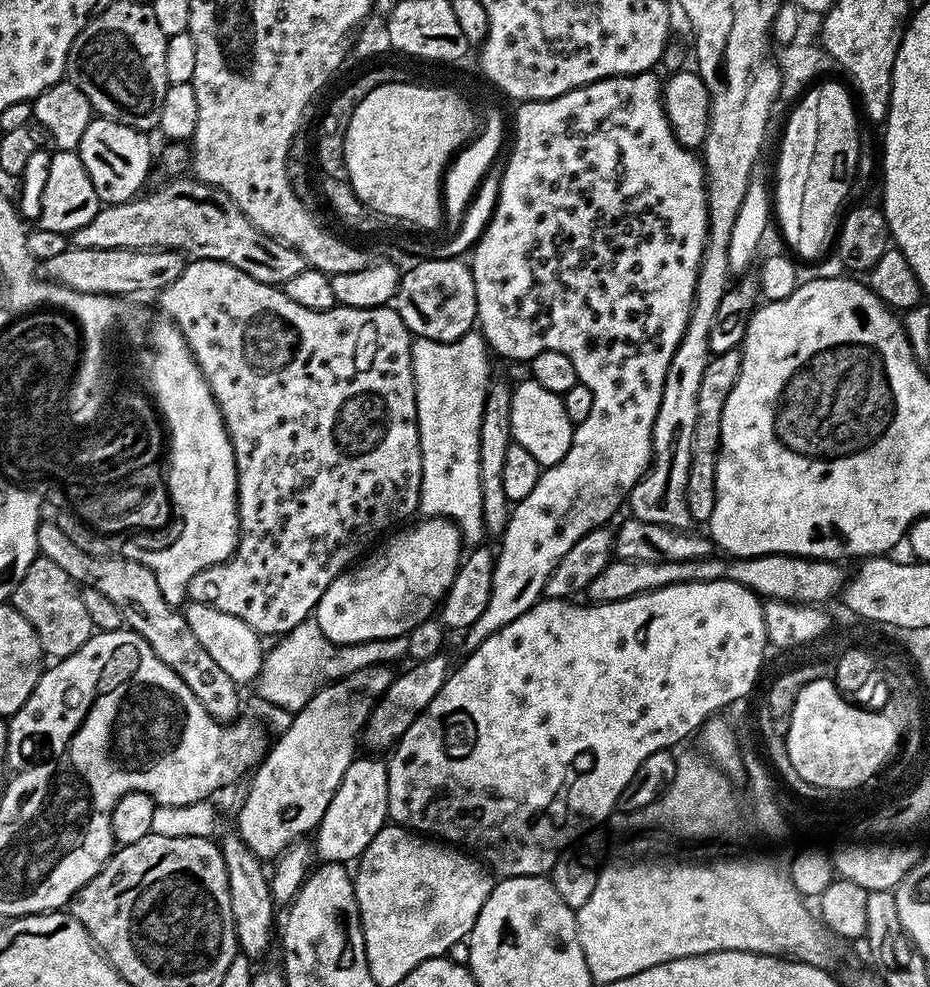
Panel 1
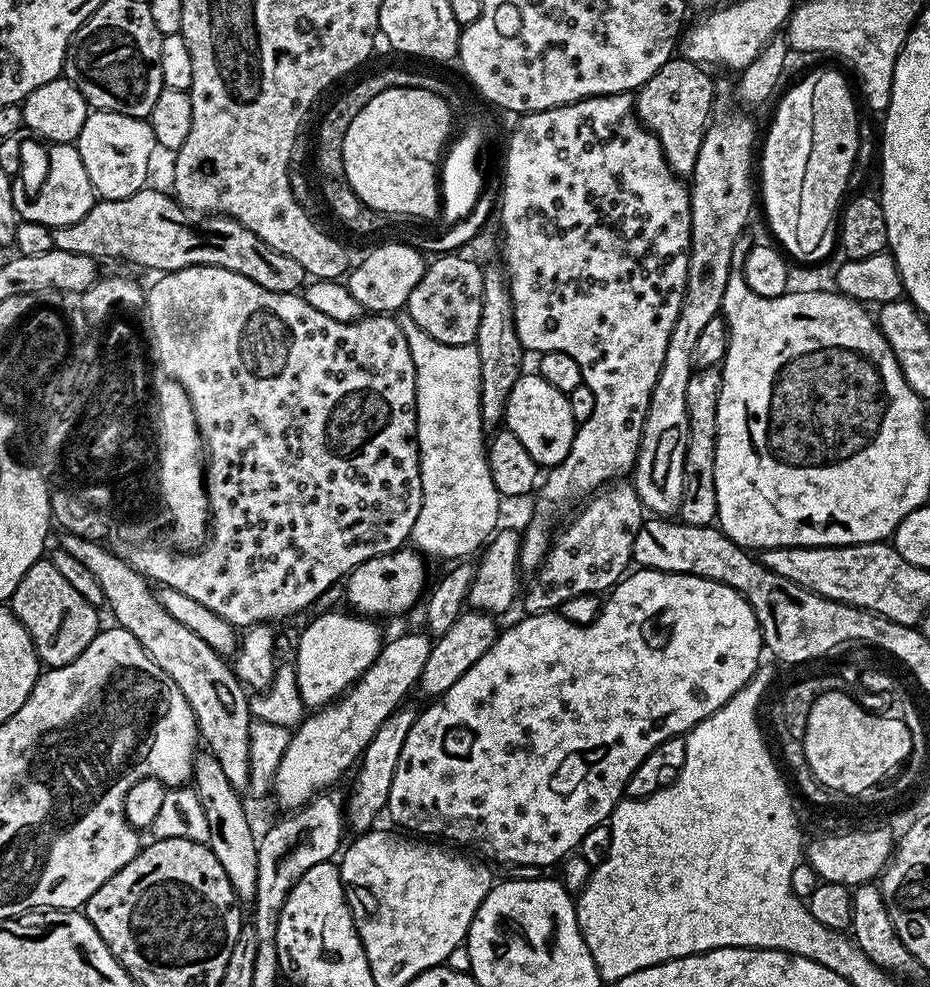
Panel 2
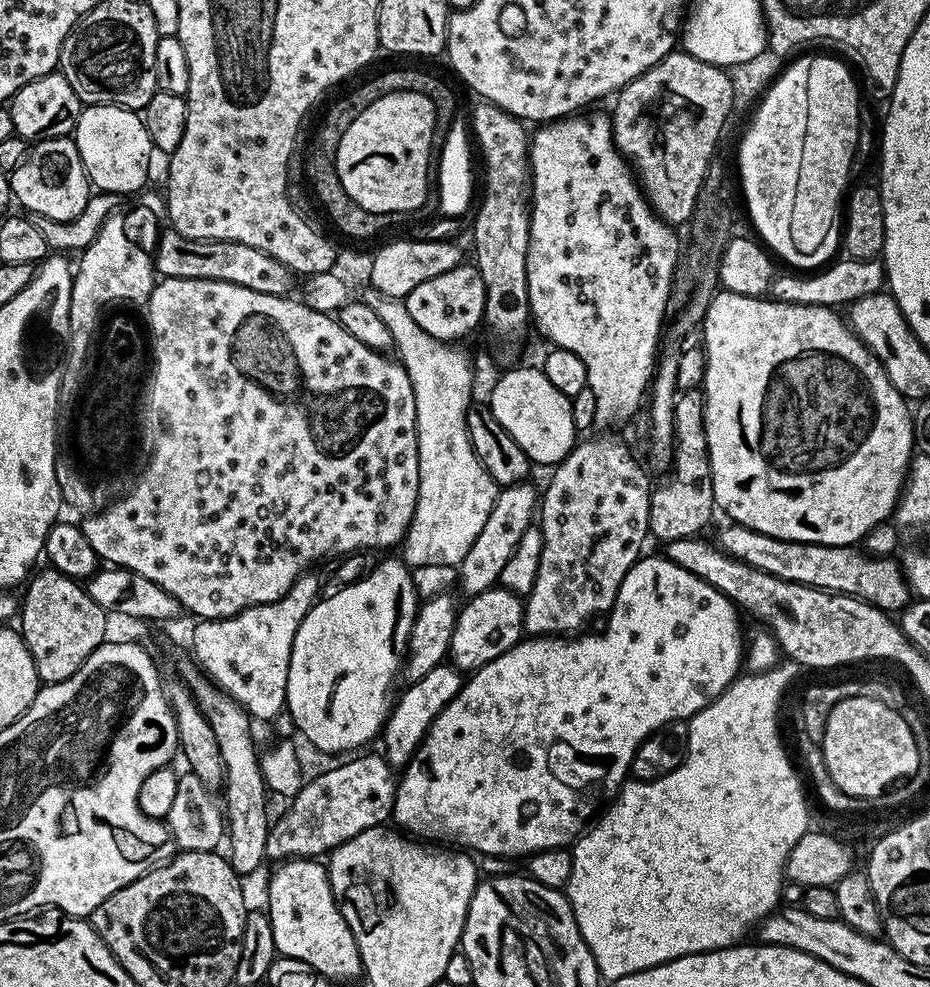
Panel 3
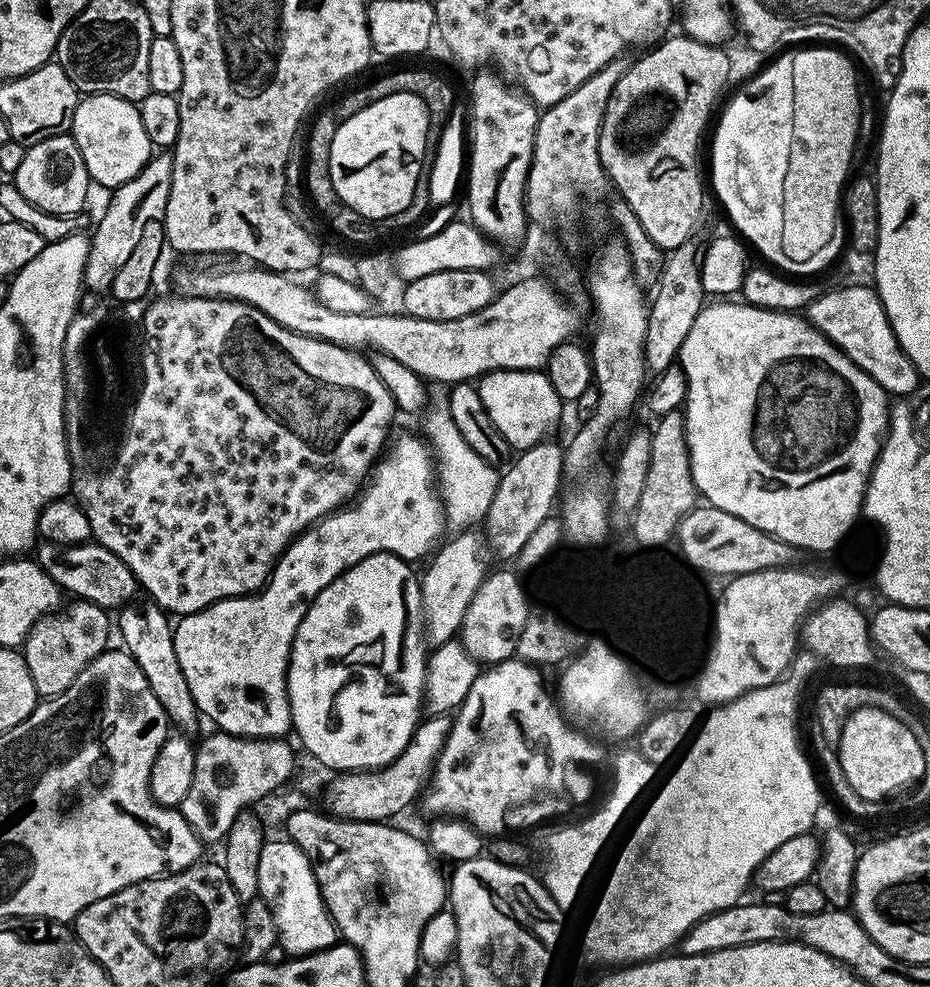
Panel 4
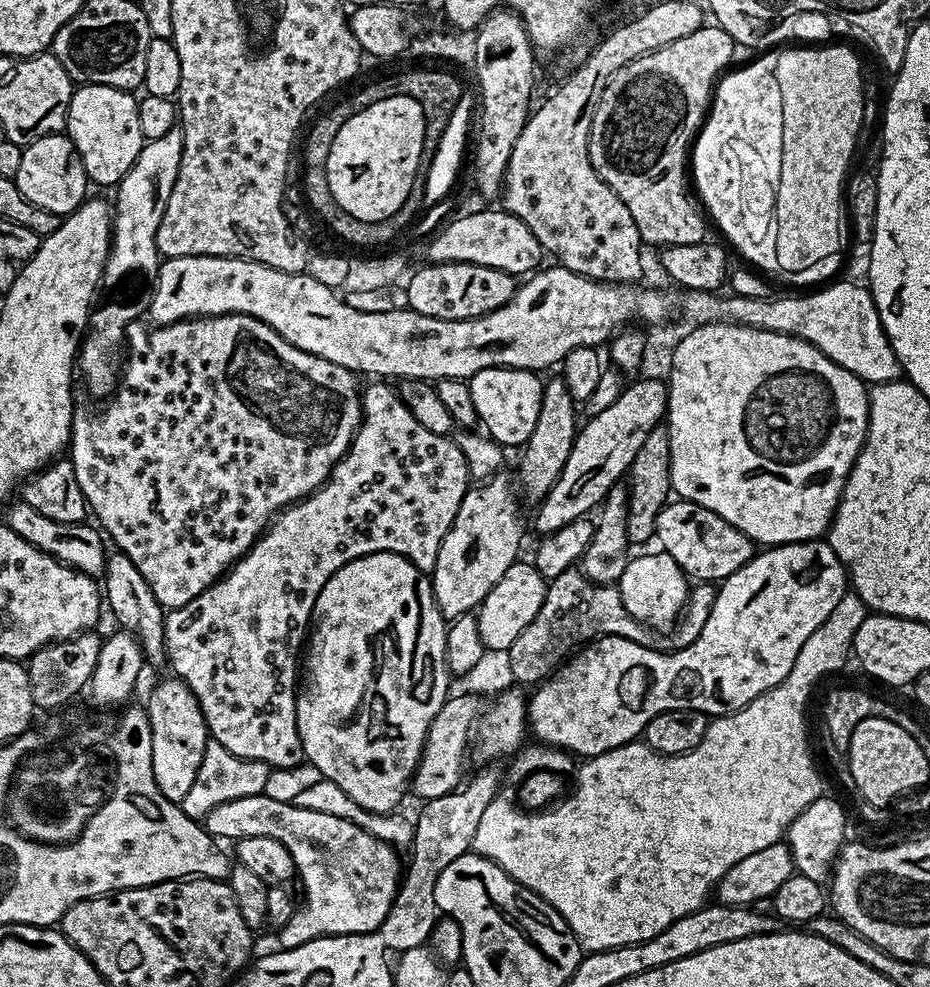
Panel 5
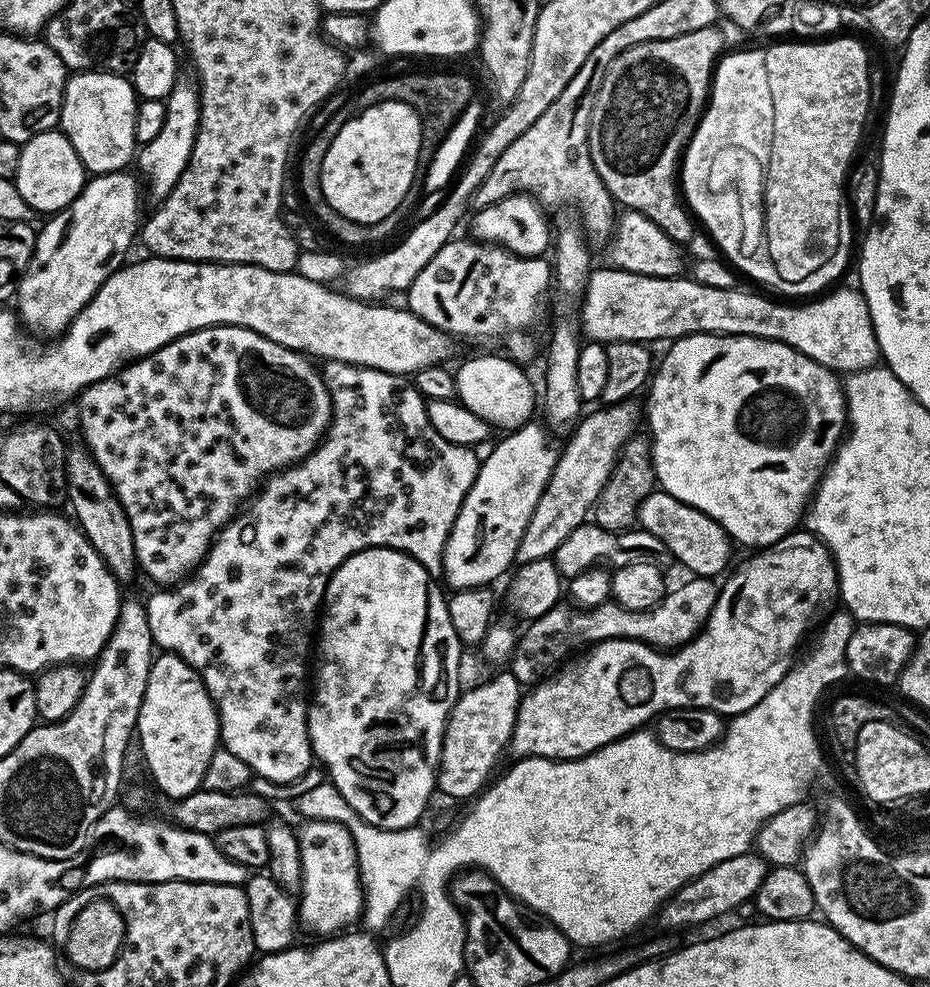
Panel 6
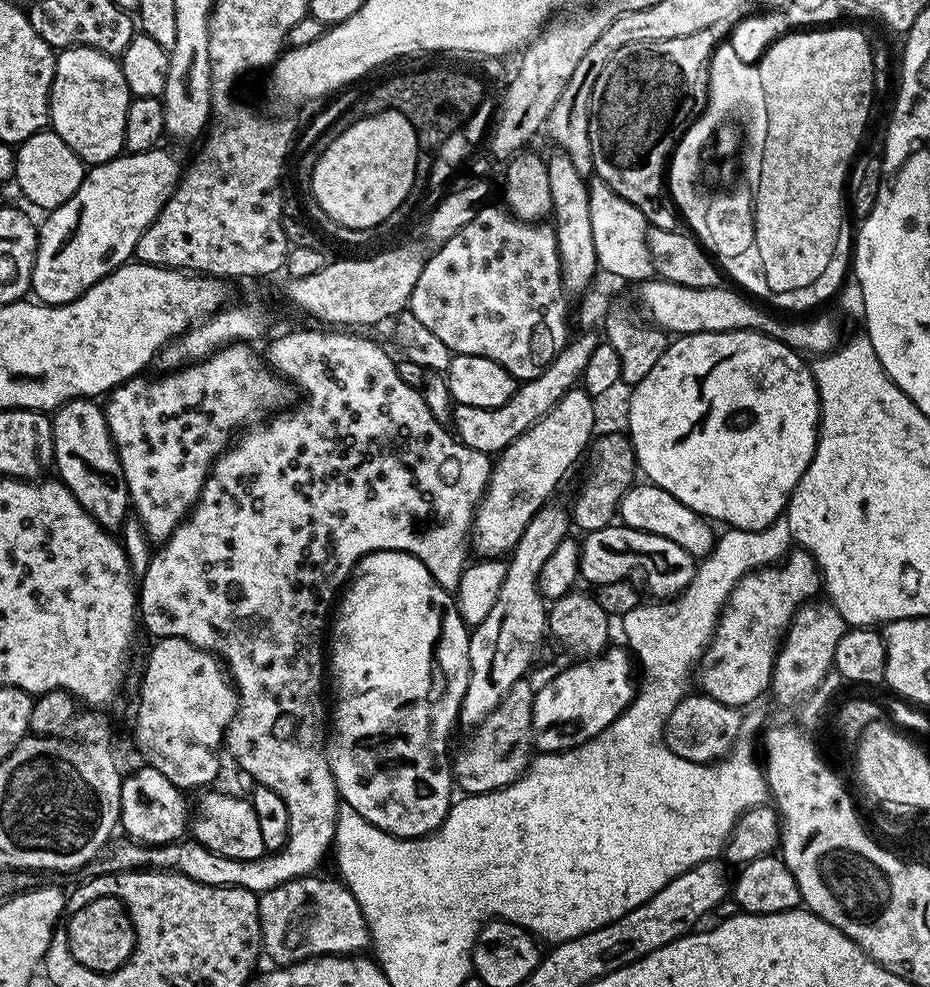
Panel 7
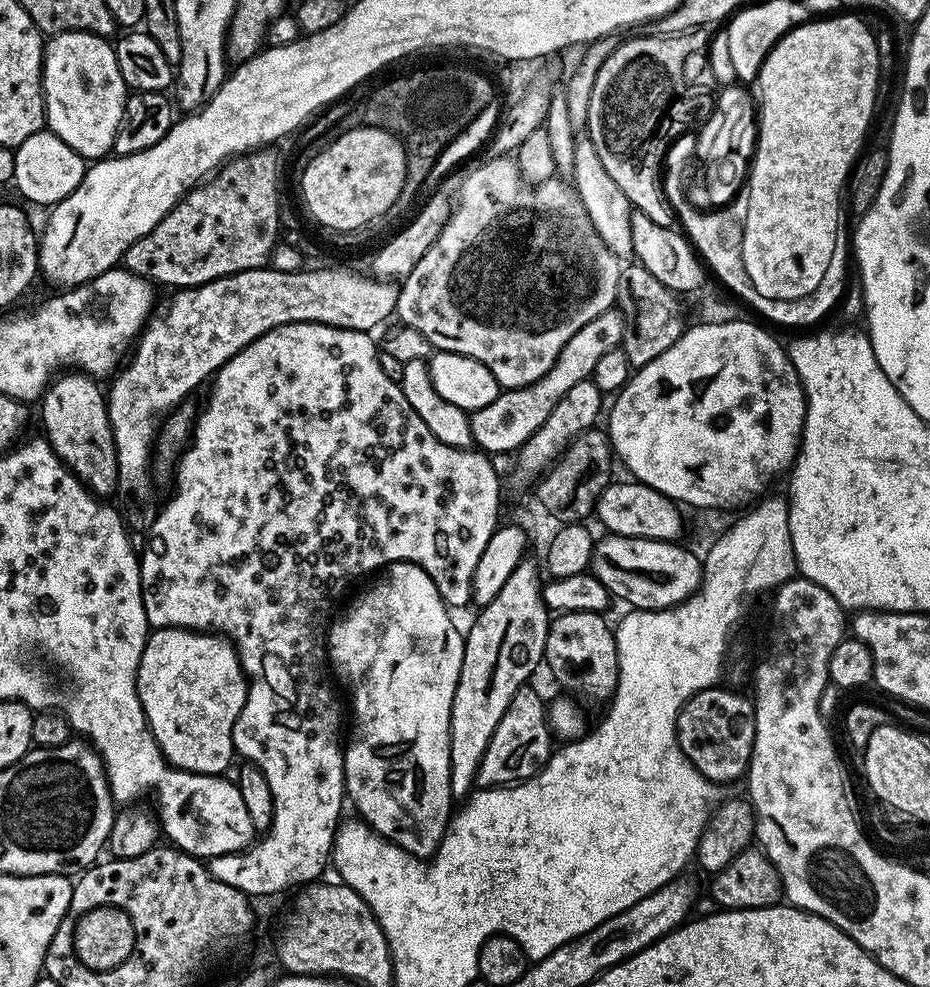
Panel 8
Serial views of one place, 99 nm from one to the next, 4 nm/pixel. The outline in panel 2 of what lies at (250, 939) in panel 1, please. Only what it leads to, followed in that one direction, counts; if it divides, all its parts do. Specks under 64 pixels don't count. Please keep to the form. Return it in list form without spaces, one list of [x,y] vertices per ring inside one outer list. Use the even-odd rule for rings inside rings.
[[[207,750],[197,751],[192,762],[194,771],[194,787],[198,798],[202,802],[202,814],[206,814],[206,826],[210,830],[208,835],[208,849],[222,862],[222,870],[226,870],[226,878],[230,878],[230,886],[236,891],[241,901],[248,902],[255,897],[258,886],[258,836],[252,833],[252,824],[248,821],[248,812],[244,809],[241,793],[230,786],[226,773],[218,758]]]

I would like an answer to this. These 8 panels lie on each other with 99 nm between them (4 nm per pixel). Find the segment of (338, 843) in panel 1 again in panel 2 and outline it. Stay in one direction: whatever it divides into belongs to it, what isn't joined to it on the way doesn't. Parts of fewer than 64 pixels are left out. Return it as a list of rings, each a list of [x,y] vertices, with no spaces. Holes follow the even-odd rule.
[[[401,706],[391,712],[378,726],[378,734],[364,747],[364,751],[355,769],[356,781],[352,784],[352,797],[346,800],[346,824],[353,833],[363,834],[373,827],[379,812],[383,813],[388,806],[390,786],[394,782],[394,770],[398,770],[398,754],[402,754],[402,746],[406,743],[406,734],[410,734],[410,726],[414,726],[417,713],[411,712],[408,706]]]

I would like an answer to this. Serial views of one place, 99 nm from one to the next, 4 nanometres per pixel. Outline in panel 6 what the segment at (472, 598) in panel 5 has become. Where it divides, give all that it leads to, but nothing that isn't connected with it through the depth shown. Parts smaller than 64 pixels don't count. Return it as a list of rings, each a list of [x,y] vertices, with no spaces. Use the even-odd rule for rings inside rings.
[[[529,422],[521,428],[513,428],[499,441],[493,443],[490,458],[480,461],[480,468],[474,478],[474,486],[466,494],[462,502],[462,510],[458,510],[458,518],[454,518],[454,526],[448,535],[444,547],[443,579],[448,579],[449,589],[483,588],[492,583],[517,563],[516,551],[518,542],[522,542],[522,534],[526,534],[526,525],[530,522],[530,514],[534,514],[534,506],[538,506],[538,498],[546,490],[550,478],[554,474],[557,445],[552,445],[553,437],[543,423]]]

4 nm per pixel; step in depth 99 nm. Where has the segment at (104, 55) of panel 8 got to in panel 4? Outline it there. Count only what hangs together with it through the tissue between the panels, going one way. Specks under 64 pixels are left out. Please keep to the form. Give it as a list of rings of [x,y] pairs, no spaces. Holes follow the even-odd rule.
[[[88,94],[74,110],[70,135],[86,162],[86,170],[107,190],[121,188],[138,175],[154,155],[146,126],[142,126],[139,107],[133,101],[110,94]]]

